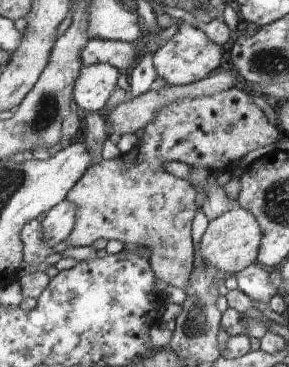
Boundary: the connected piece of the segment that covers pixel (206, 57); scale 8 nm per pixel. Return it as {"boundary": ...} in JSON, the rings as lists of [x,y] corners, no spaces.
{"boundary":[[[185,22],[153,56],[158,76],[168,85],[189,85],[209,77],[223,67],[223,48],[213,43],[204,31]]]}

